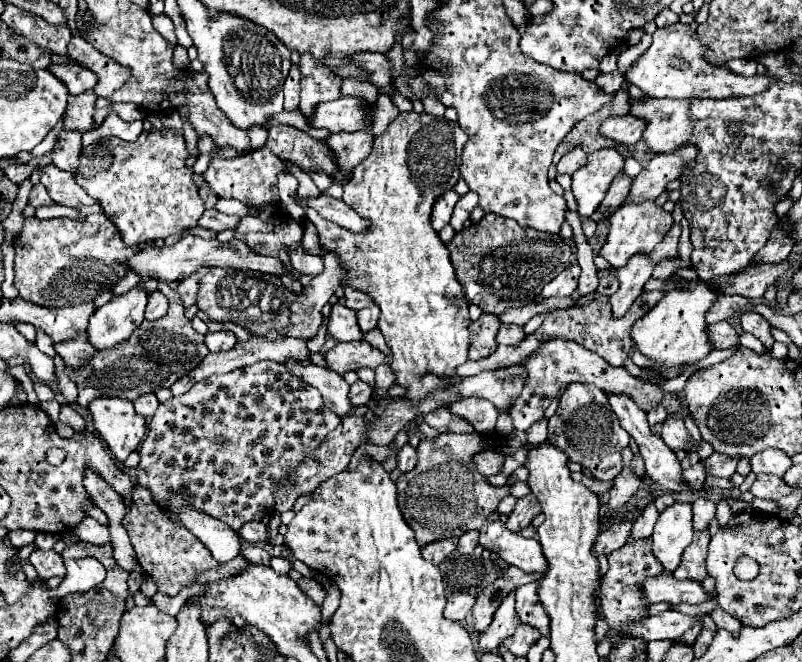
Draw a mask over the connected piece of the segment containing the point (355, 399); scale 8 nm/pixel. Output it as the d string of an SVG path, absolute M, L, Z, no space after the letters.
M355 382L349 390L349 402L353 406L365 406L371 400L371 386L365 382Z

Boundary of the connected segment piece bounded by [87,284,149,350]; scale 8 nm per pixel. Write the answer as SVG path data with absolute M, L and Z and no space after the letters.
M137 284L121 296L113 296L105 306L93 312L87 328L89 342L97 350L113 348L125 342L131 332L143 322L149 292Z

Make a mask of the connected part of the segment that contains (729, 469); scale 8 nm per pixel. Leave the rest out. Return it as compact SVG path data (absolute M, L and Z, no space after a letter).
M713 452L709 458L701 460L707 466L707 476L719 476L719 478L731 478L735 474L735 466L737 466L739 458L729 458L723 454Z

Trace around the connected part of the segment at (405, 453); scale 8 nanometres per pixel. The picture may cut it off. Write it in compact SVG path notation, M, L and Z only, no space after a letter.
M405 444L401 450L399 450L399 470L401 472L409 472L413 470L417 464L417 450L411 446L411 444Z

